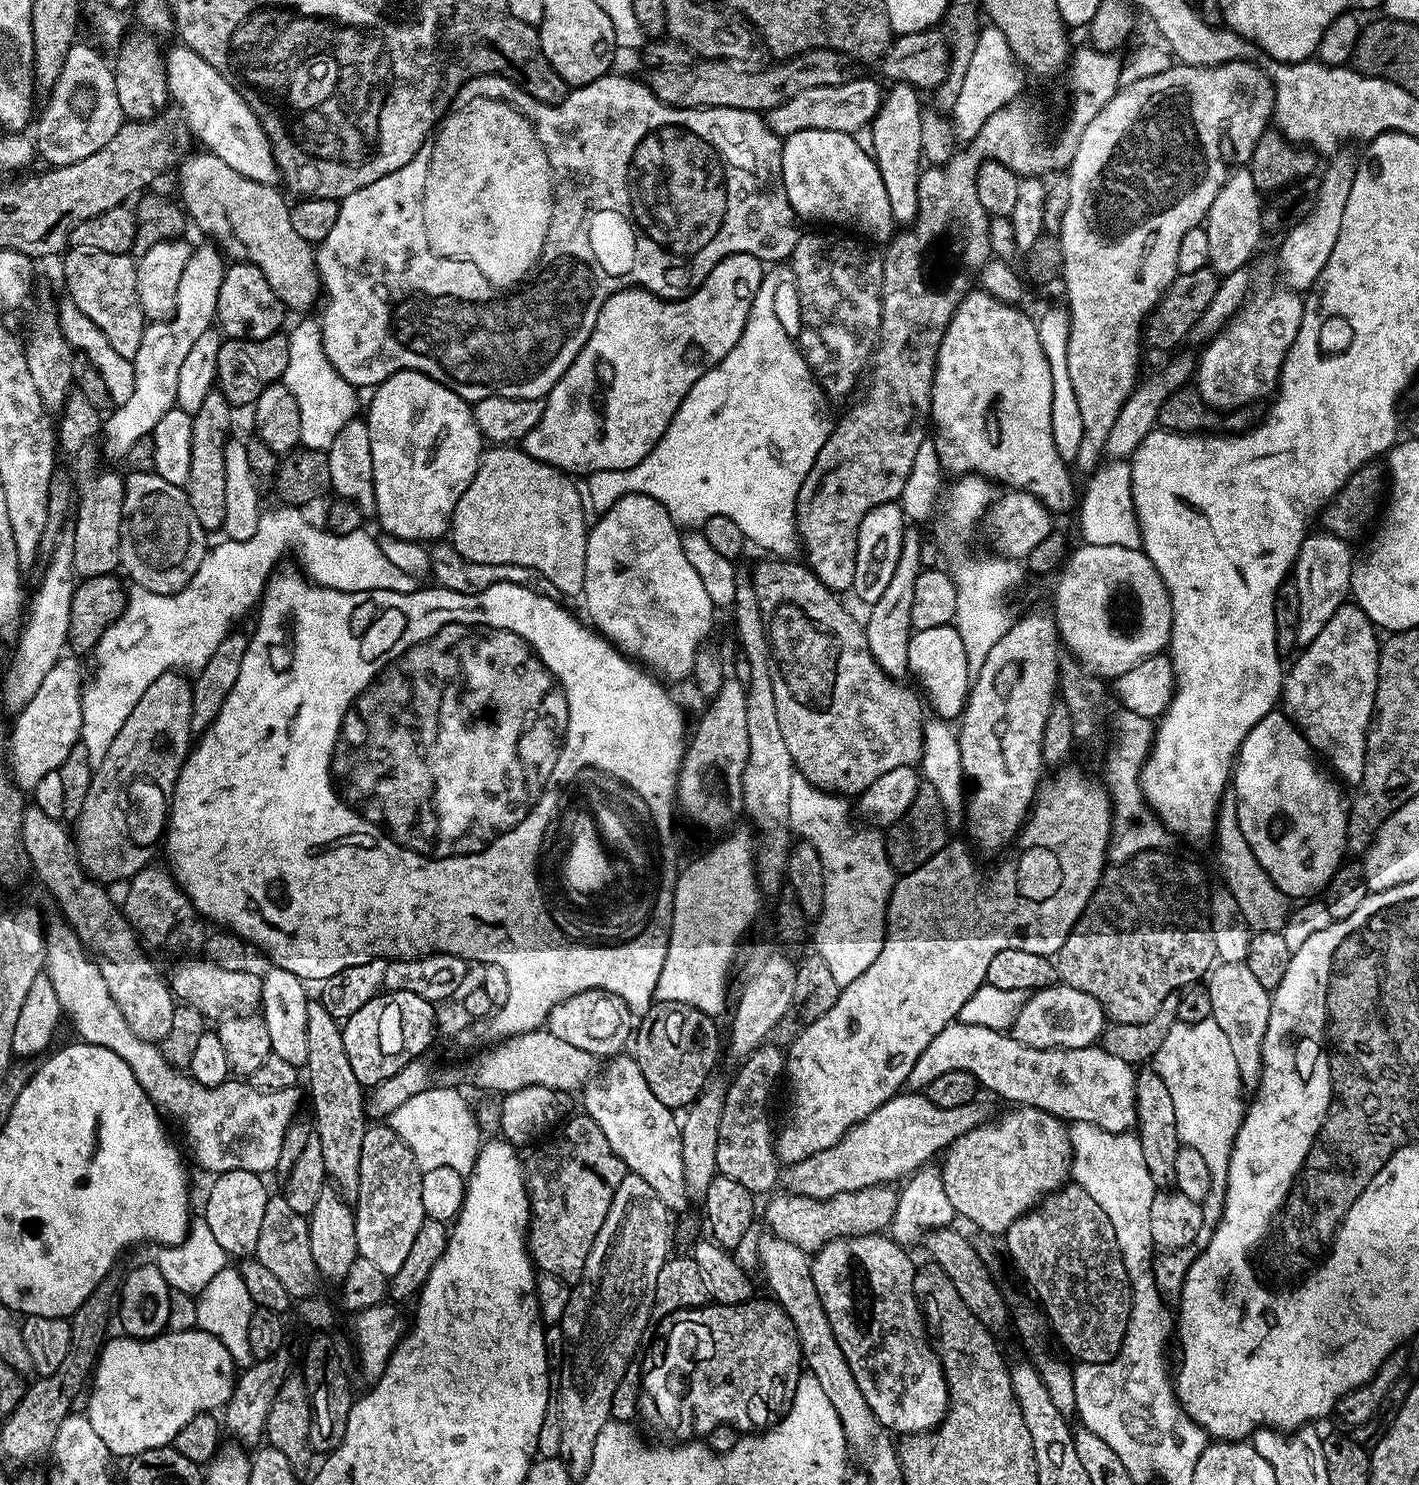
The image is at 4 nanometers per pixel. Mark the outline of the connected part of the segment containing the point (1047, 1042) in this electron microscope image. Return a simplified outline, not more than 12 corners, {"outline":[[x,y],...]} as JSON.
{"outline":[[1060,982],[1025,999],[1010,1034],[1035,1048],[1091,1048],[1106,1017]]}

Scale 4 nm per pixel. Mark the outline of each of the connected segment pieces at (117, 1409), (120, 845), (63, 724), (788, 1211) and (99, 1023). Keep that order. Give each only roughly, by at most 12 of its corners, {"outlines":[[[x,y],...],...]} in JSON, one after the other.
{"outlines":[[[199,1330],[101,1347],[90,1426],[113,1457],[227,1405],[230,1350]],[[150,682],[74,821],[105,886],[153,863],[194,744],[192,686]],[[63,656],[17,716],[9,775],[59,771],[84,726],[84,679]],[[892,1186],[828,1200],[773,1195],[771,1235],[815,1254],[885,1231]],[[67,922],[46,928],[60,1011],[114,1050],[211,1174],[271,1173],[299,1087],[207,1088],[134,1034]]]}

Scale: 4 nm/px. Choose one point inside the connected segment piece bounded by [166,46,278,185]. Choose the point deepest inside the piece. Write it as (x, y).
(215, 113)

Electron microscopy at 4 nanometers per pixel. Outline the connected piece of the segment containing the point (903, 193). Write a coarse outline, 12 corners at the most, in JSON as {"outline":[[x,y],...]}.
{"outline":[[893,83],[870,125],[892,219],[915,221],[921,93]]}

